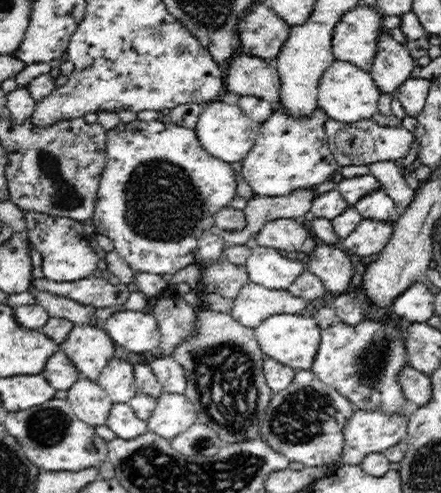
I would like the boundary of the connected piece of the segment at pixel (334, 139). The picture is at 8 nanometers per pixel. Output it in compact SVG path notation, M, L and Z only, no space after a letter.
M330 119L325 125L329 139L330 149L342 166L368 165L376 161L398 161L405 158L414 142L413 132L406 128L380 126L372 119L361 120L354 123L338 122Z

